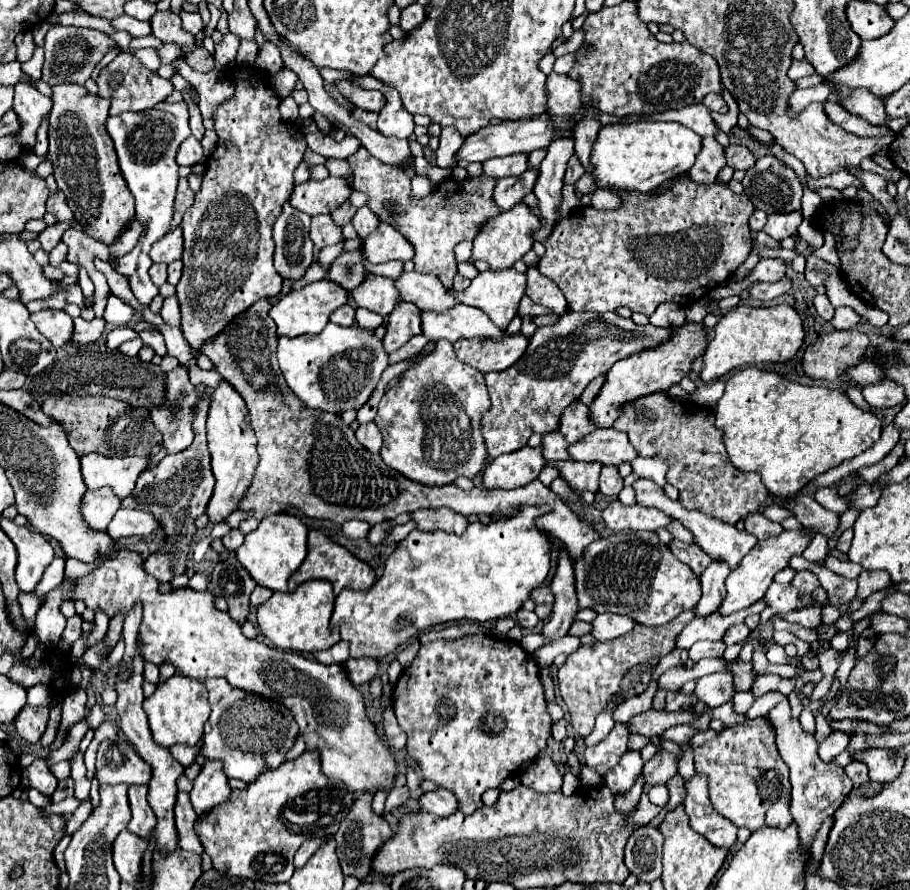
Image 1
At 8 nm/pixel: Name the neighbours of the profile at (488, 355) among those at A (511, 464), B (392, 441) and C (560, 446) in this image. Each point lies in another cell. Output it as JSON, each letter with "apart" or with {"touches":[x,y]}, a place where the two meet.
{"A":"apart","B":{"touches":[465,362]},"C":"apart"}

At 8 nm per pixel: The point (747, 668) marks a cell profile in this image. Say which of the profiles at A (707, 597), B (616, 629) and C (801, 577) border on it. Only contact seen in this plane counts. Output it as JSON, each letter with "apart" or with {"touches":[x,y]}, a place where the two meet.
{"A":"apart","B":"apart","C":"apart"}

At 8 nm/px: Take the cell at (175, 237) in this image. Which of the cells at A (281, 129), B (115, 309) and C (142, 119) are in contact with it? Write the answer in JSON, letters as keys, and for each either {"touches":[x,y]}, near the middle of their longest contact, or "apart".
{"A":{"touches":[183,241]},"B":"apart","C":{"touches":[152,244]}}

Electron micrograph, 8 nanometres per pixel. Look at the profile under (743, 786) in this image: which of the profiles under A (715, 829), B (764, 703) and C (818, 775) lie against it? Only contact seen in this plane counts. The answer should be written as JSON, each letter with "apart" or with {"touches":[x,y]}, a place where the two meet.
{"A":{"touches":[711,801]},"B":{"touches":[756,716]},"C":{"touches":[783,762]}}

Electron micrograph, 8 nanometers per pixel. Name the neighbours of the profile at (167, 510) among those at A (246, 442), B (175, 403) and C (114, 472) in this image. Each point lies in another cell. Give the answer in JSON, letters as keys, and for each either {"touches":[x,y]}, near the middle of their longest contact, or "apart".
{"A":{"touches":[209,454]},"B":{"touches":[192,427]},"C":{"touches":[135,485]}}

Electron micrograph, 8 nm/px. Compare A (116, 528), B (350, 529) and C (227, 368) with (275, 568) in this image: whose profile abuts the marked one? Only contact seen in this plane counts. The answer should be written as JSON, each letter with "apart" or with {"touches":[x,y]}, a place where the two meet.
{"A":"apart","B":"apart","C":{"touches":[277,513]}}

